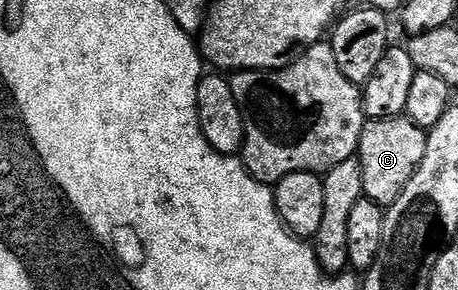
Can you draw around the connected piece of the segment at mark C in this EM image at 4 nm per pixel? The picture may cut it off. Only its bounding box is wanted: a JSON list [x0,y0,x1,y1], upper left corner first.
[358,118,428,209]

